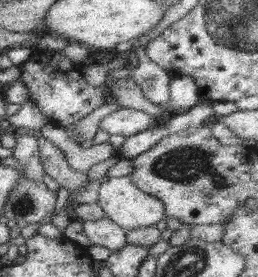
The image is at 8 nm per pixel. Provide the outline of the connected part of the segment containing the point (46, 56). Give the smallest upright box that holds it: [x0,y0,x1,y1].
[21,49,109,142]

